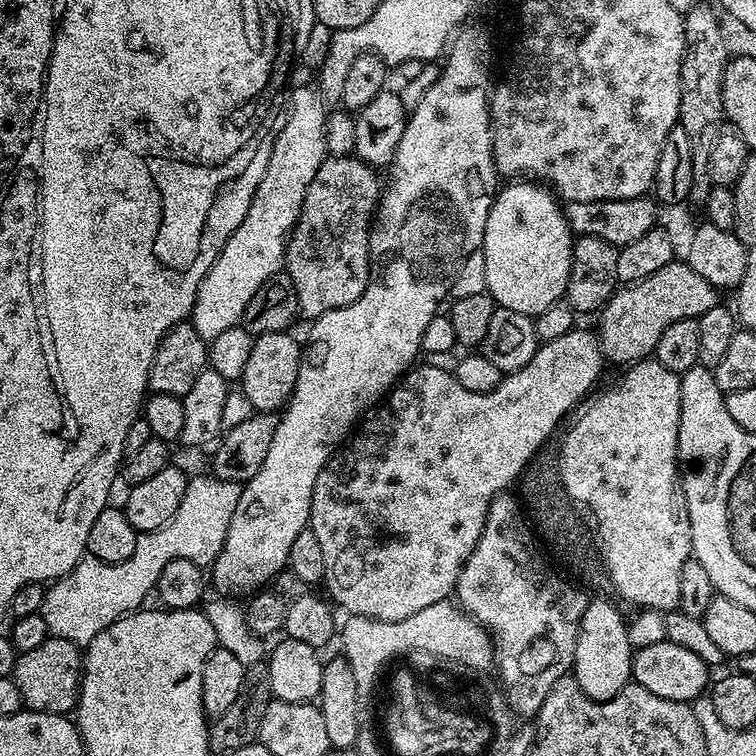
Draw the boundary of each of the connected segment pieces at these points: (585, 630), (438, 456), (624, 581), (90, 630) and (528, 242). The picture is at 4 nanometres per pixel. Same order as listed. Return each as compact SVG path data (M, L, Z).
M604 598L589 599L582 614L580 633L576 643L576 653L572 672L578 686L591 700L609 700L618 695L632 680L633 641L628 639L628 624L620 617L620 612Z
M576 326L571 332L562 334L562 338L543 341L536 349L534 358L530 358L530 362L526 362L526 366L522 366L516 372L507 373L501 379L500 384L494 386L494 390L482 394L474 394L474 390L465 390L463 386L458 386L453 373L427 366L413 367L363 417L362 423L351 433L347 443L326 462L322 474L318 474L318 482L314 482L310 526L318 537L318 543L322 546L323 556L326 557L326 574L322 584L323 587L328 587L327 595L330 597L331 603L337 609L345 608L348 616L365 616L382 622L398 622L402 618L410 618L410 614L418 614L418 610L426 610L426 606L434 606L434 602L449 599L456 591L456 583L462 574L462 566L470 558L470 554L482 534L489 502L519 481L520 474L528 465L529 458L538 449L543 448L553 433L557 431L555 428L559 426L560 419L568 411L571 413L593 391L591 388L595 386L596 379L600 376L600 367L605 367L605 364L597 333L595 331L583 332L580 326Z
M655 358L637 360L635 364L625 367L623 372L624 377L613 388L606 389L601 396L593 395L583 405L583 408L585 407L584 412L577 411L575 413L575 416L577 415L576 421L569 426L564 434L564 478L568 488L571 489L572 495L576 495L580 500L589 501L593 512L596 514L597 523L600 524L601 540L604 541L604 548L599 553L600 557L604 559L604 569L608 572L611 587L613 589L616 587L616 592L622 599L629 600L632 604L637 604L635 606L637 609L651 610L663 614L679 609L678 578L682 578L682 566L692 556L690 514L686 506L686 498L684 497L682 469L679 462L680 455L678 454L678 422L682 414L680 376L670 370L666 370L666 366L662 366Z
M211 474L193 475L181 506L174 510L174 518L158 530L139 533L134 554L126 558L126 562L104 564L98 558L85 555L44 593L44 604L39 613L46 618L49 636L86 646L115 620L137 611L145 603L143 600L155 589L158 574L162 574L166 562L174 558L190 558L190 562L201 566L213 564L226 546L226 530L238 504L240 489L241 485L232 480L218 479Z
M508 182L499 189L486 218L482 251L486 262L486 292L499 307L535 318L567 293L574 233L568 228L557 197L540 182Z

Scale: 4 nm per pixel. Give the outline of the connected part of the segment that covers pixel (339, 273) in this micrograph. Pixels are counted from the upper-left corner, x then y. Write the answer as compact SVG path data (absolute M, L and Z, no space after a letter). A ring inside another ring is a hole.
M332 154L325 158L322 166L318 166L318 174L314 174L314 182L310 182L306 190L302 210L292 228L292 235L288 238L288 249L284 251L284 268L294 282L294 290L298 290L300 316L308 316L309 321L317 320L330 310L338 310L358 302L358 298L362 298L362 290L366 290L370 234L382 191L381 177L379 180L376 176L379 176L377 169L355 154Z

